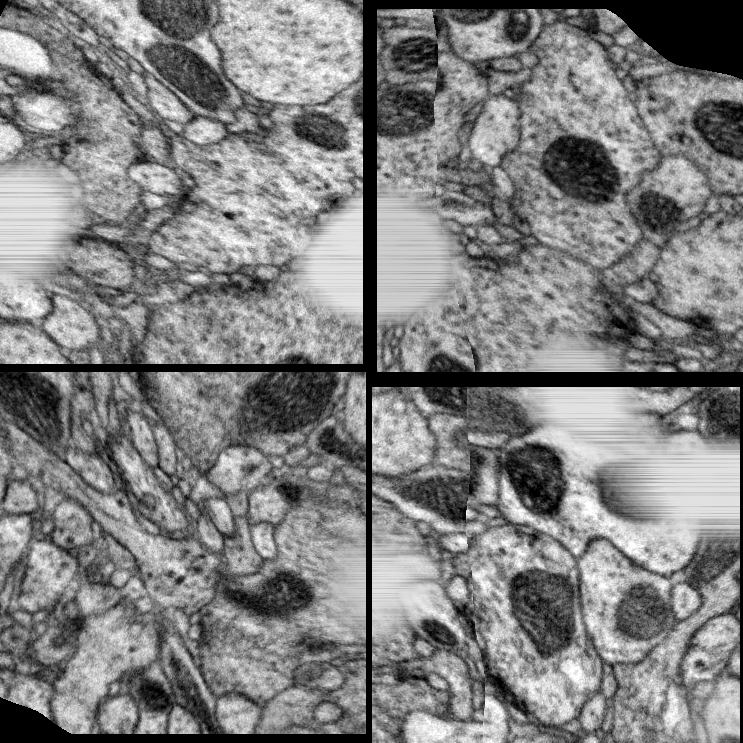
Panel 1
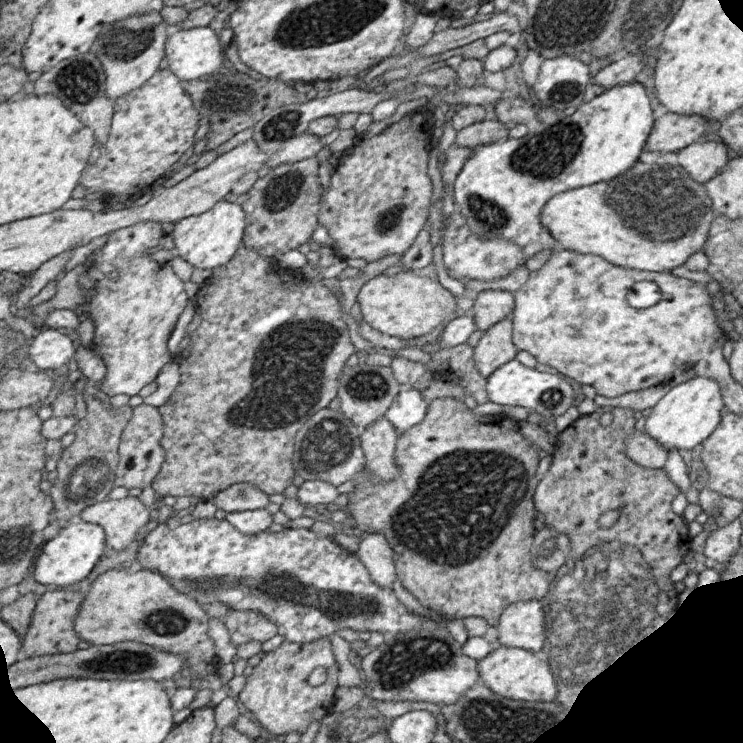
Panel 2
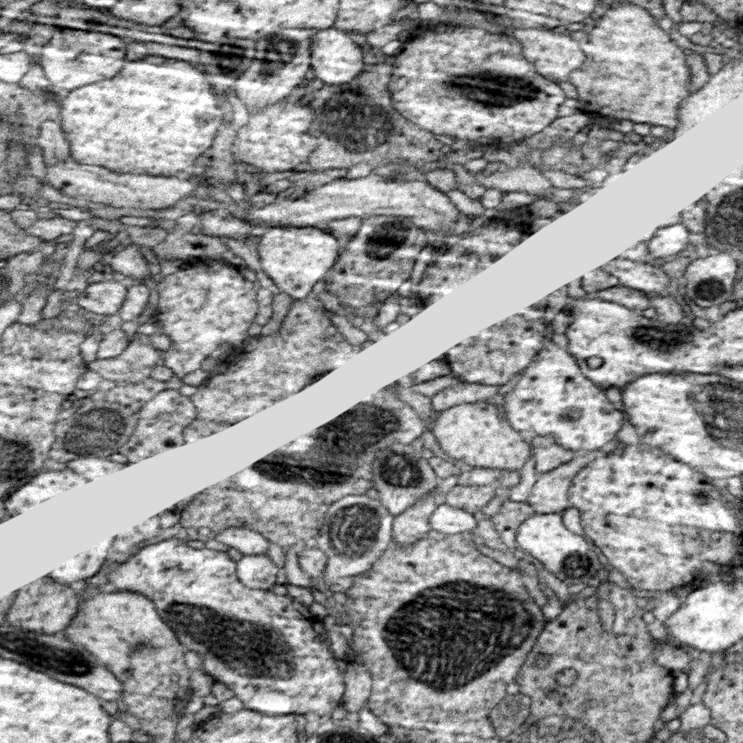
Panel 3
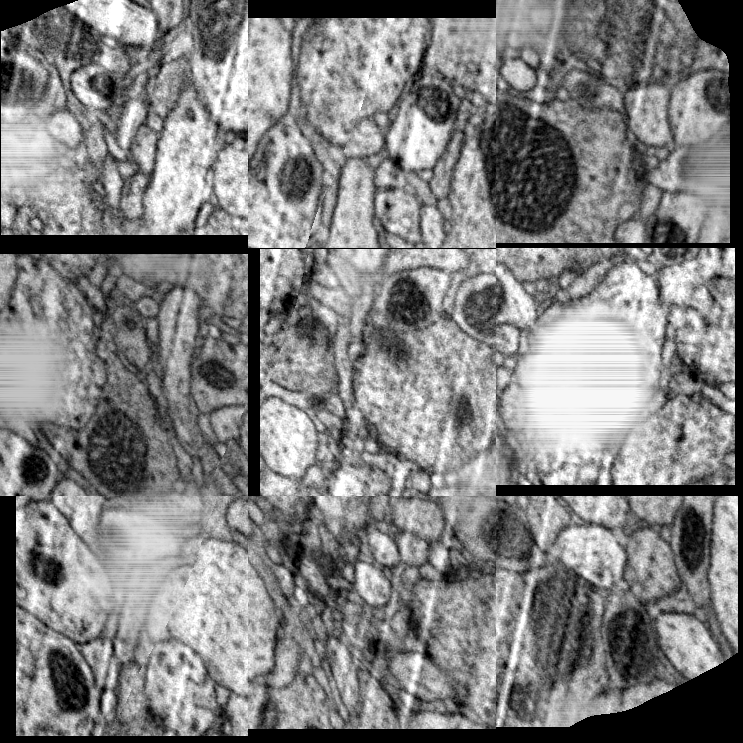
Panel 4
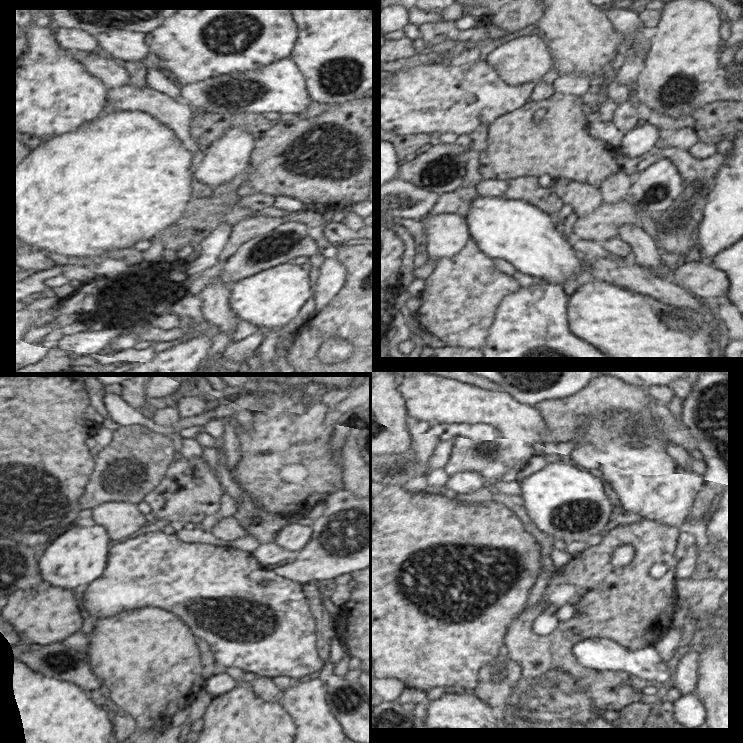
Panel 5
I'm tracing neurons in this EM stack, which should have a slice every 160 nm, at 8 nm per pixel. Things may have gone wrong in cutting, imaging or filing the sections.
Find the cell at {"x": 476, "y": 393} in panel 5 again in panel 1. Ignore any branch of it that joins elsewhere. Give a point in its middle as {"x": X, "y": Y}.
{"x": 384, "y": 435}

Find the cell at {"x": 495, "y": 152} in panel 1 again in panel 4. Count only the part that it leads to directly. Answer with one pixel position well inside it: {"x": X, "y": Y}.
{"x": 80, "y": 496}

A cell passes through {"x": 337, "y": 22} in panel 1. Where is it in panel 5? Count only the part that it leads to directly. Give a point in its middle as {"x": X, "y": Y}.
{"x": 110, "y": 186}

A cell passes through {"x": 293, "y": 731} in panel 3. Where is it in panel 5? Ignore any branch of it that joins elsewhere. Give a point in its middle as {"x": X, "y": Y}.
{"x": 243, "y": 742}

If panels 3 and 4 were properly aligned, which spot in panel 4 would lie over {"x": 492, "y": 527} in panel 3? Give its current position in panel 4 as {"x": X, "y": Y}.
{"x": 426, "y": 201}

